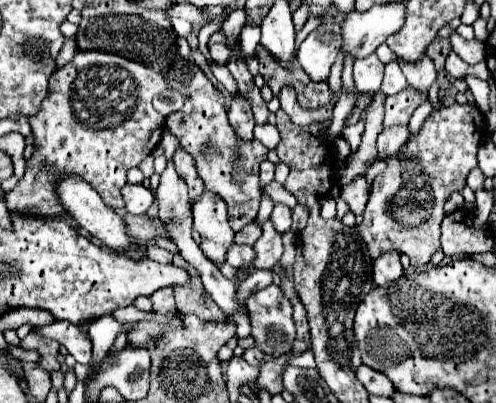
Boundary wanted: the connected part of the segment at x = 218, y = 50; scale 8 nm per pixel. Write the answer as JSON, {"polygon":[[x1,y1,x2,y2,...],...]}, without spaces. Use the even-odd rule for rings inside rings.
{"polygon":[[217,32,217,34,211,36,211,40,209,40,209,56,211,56,211,62,215,62,219,66,227,66,233,52,239,52,241,54,241,48,239,48,239,44,235,48,229,48,227,46,227,38,225,38,223,32]]}

